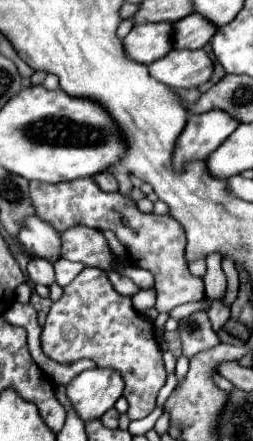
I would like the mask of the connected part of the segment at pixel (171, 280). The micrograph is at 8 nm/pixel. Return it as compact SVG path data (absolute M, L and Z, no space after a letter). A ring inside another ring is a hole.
M79 178L63 184L43 184L39 180L31 180L29 196L35 206L35 212L43 220L51 222L57 232L63 232L75 224L85 224L89 228L115 232L117 238L127 246L131 260L137 266L153 272L155 292L157 292L155 308L159 312L169 312L179 304L205 300L203 280L199 276L193 276L187 268L187 260L185 260L187 240L183 234L183 226L171 216L141 214L135 202L123 198L119 192L107 194L99 190L93 178Z

